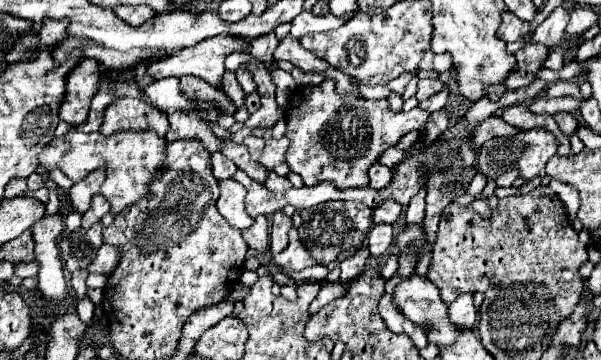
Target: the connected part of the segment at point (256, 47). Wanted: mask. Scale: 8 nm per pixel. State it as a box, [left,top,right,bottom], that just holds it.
[249,32,279,62]

